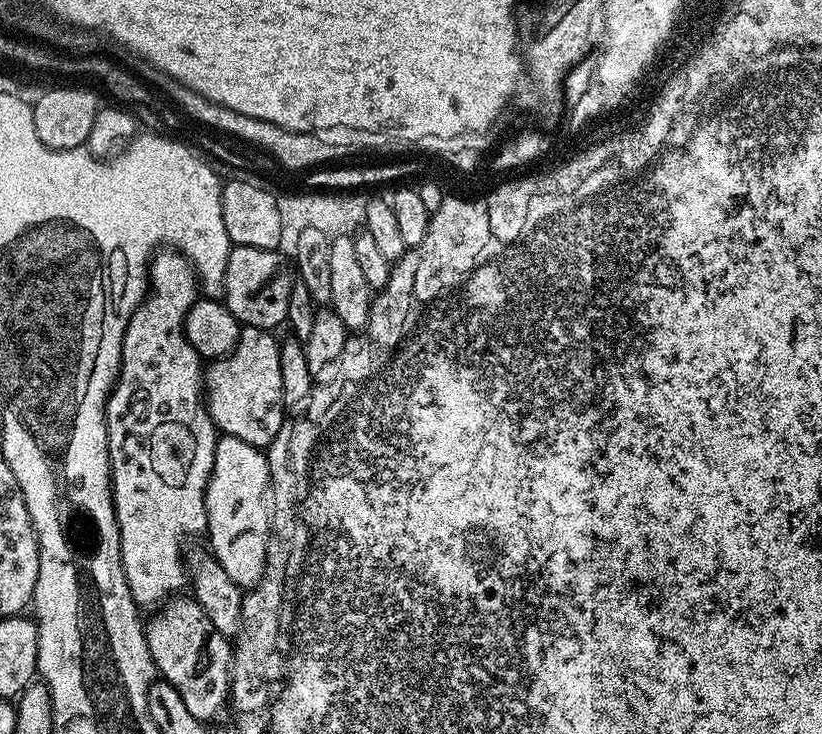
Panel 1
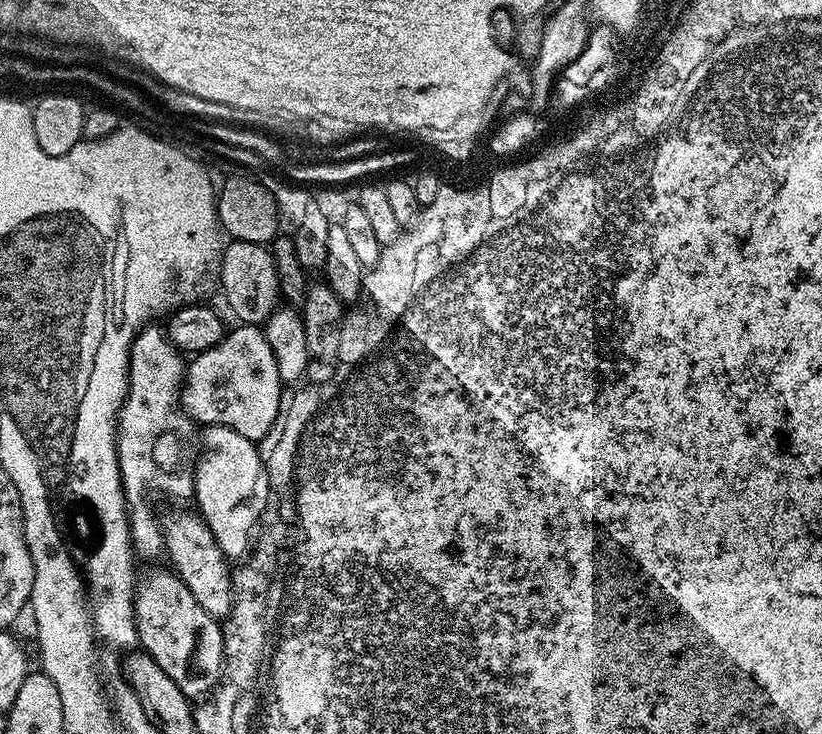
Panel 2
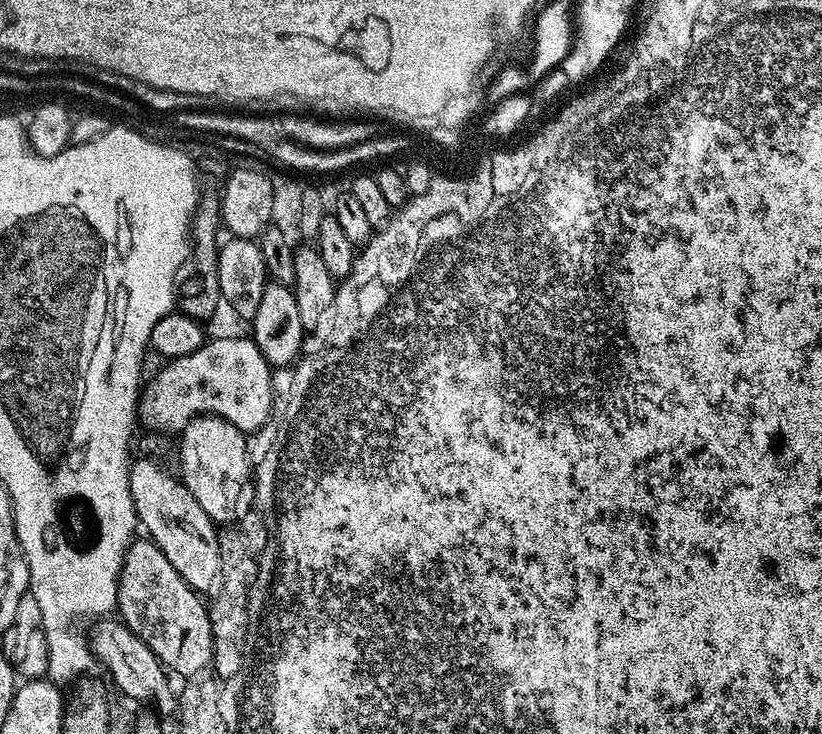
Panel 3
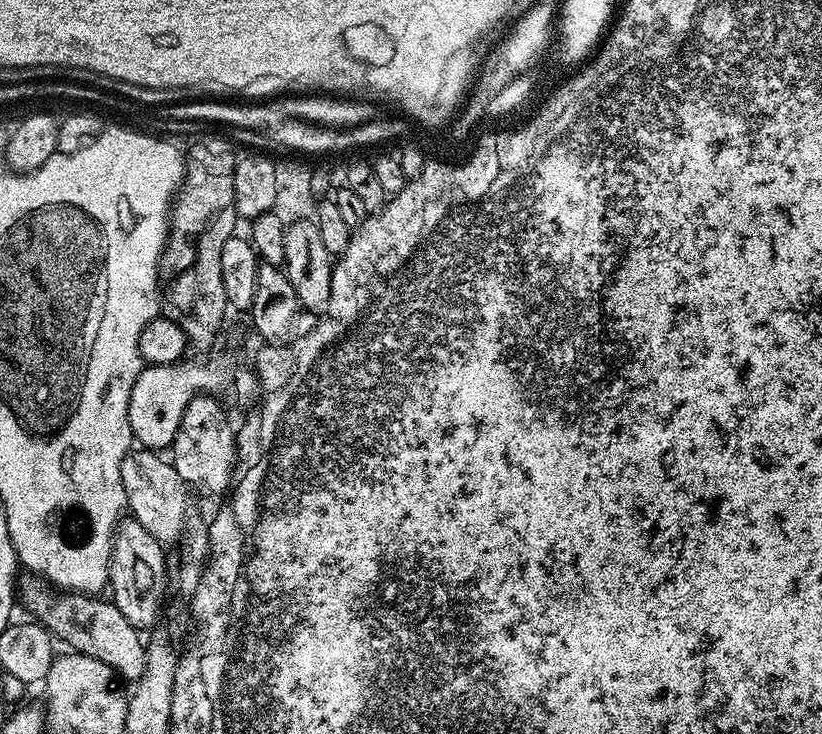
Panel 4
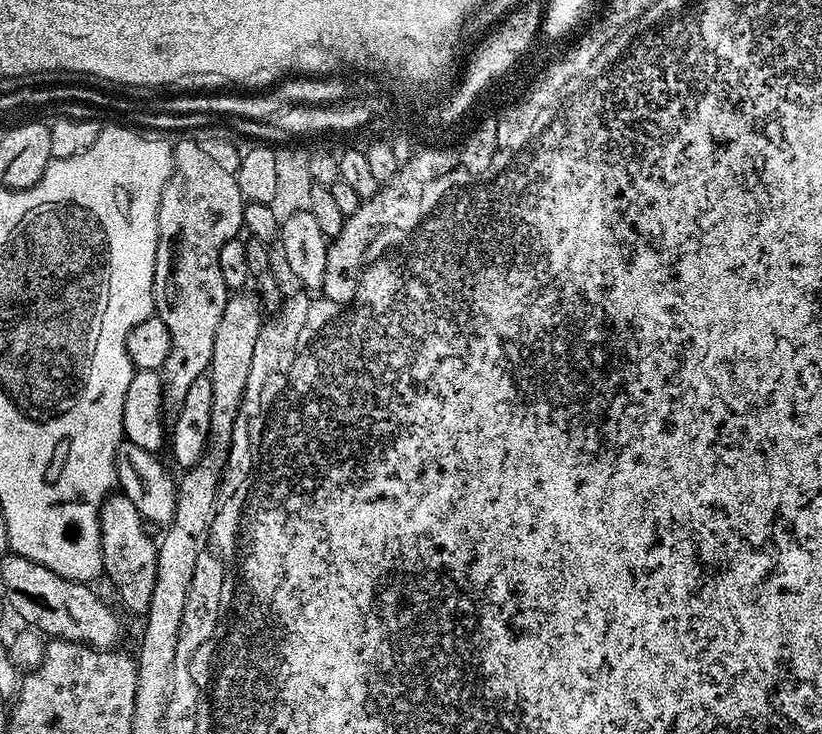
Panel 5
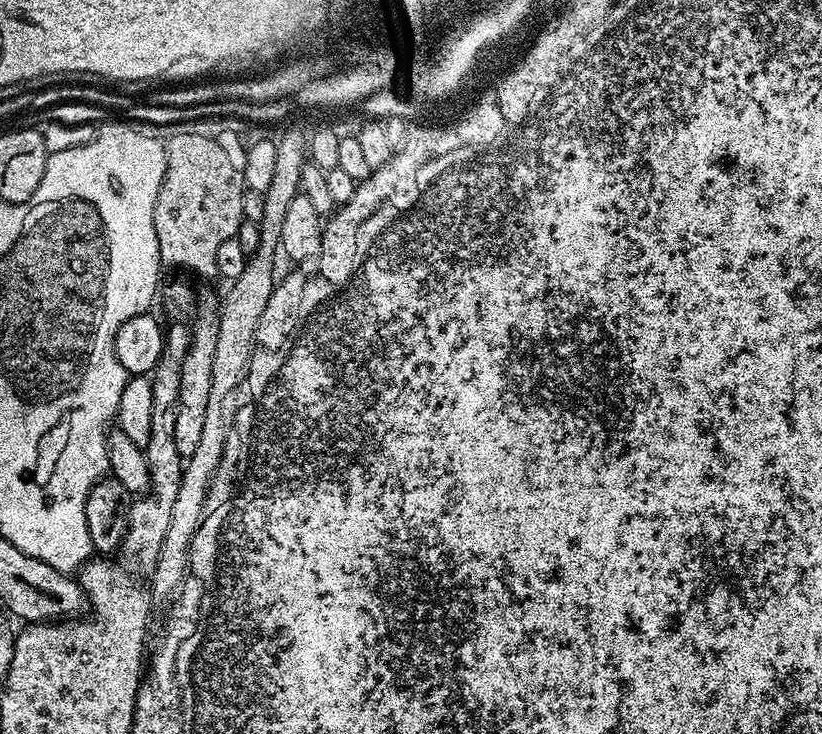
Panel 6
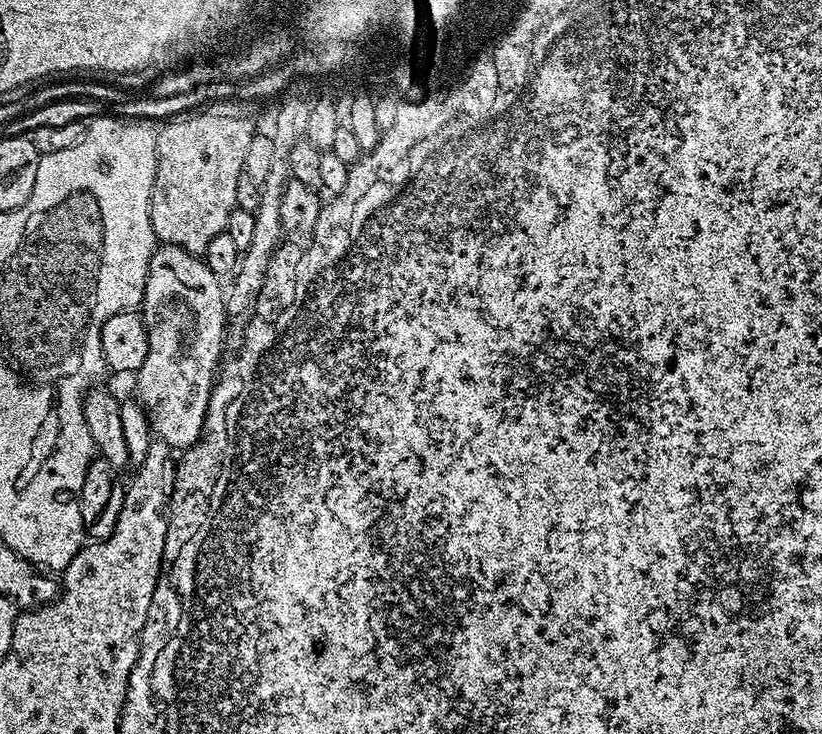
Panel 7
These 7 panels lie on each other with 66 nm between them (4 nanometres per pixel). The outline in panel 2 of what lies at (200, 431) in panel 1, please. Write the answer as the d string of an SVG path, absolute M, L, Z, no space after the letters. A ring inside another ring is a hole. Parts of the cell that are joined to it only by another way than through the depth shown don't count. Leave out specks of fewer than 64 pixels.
M145 326L133 338L129 352L128 392L120 415L116 417L116 453L120 485L128 501L128 525L132 531L132 550L144 560L161 559L164 534L156 525L148 505L148 488L172 500L193 499L196 491L196 462L200 432L196 421L180 407L186 360L180 349L168 341L163 327Z

